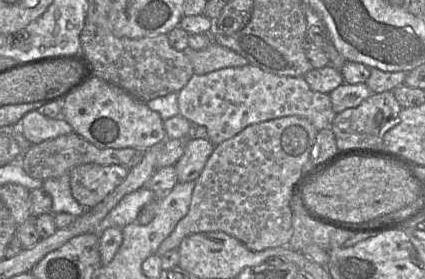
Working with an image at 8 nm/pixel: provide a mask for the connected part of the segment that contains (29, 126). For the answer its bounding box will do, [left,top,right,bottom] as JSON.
[18,110,73,144]

